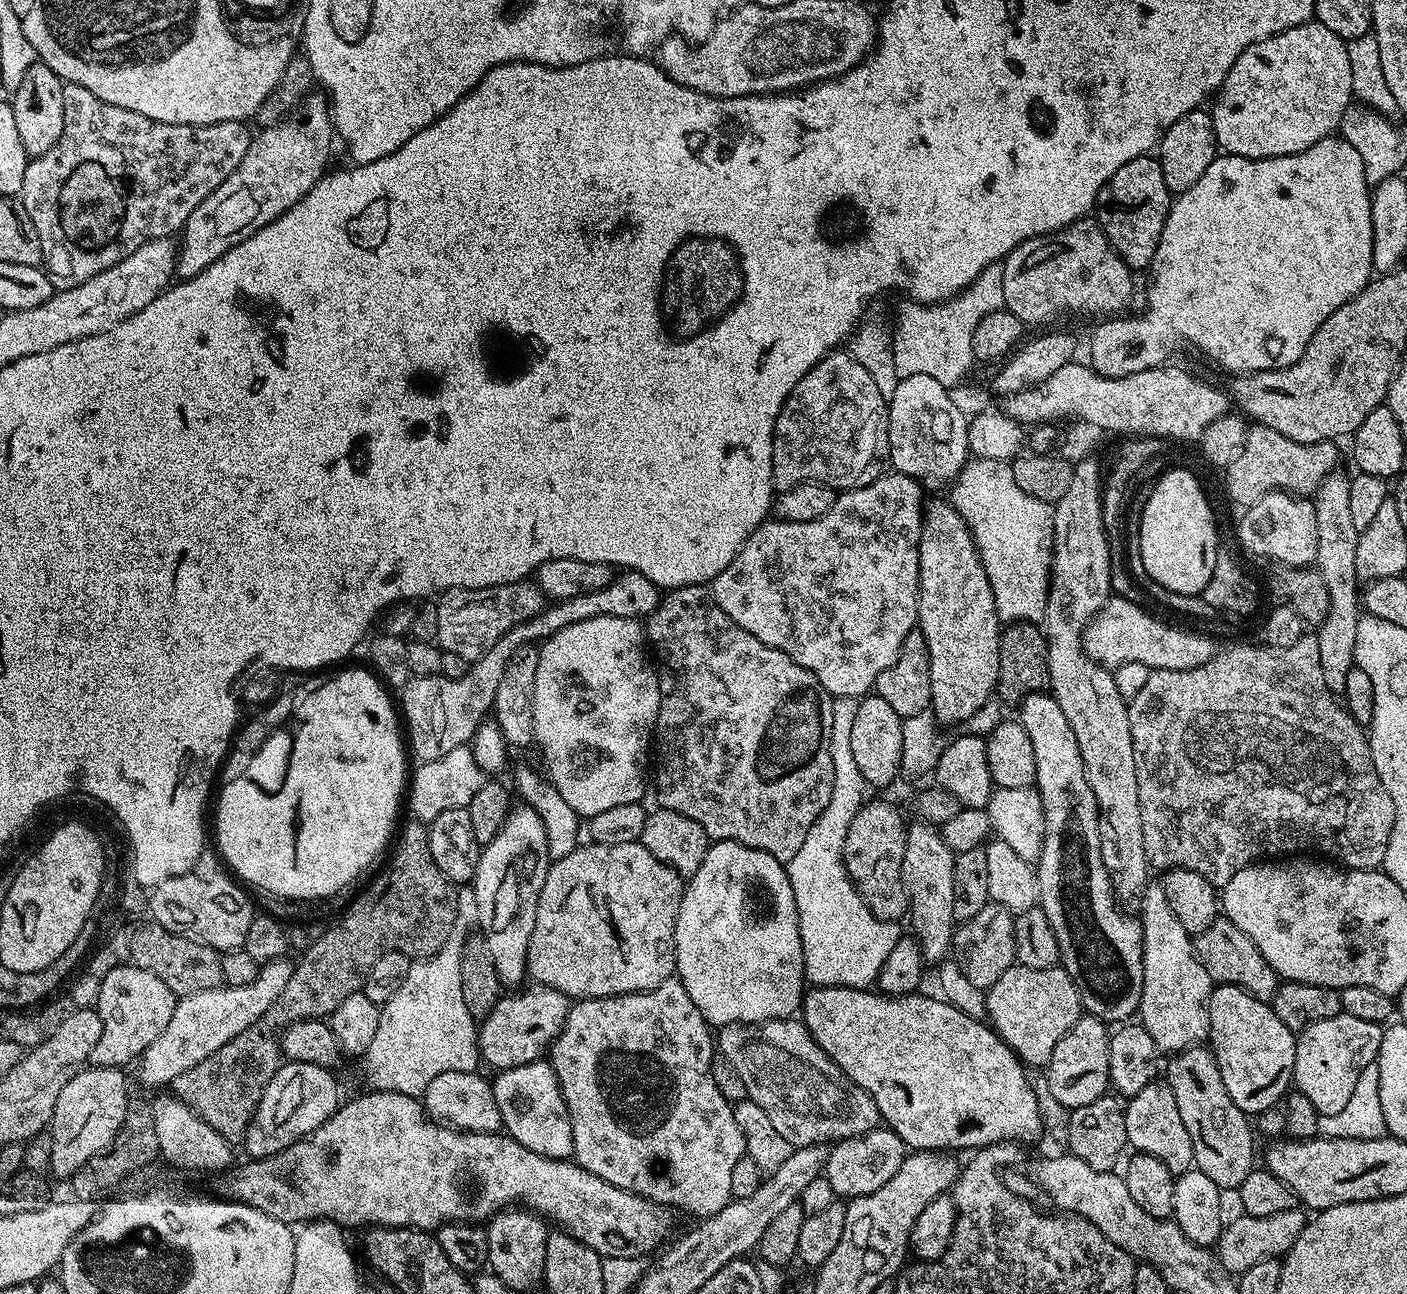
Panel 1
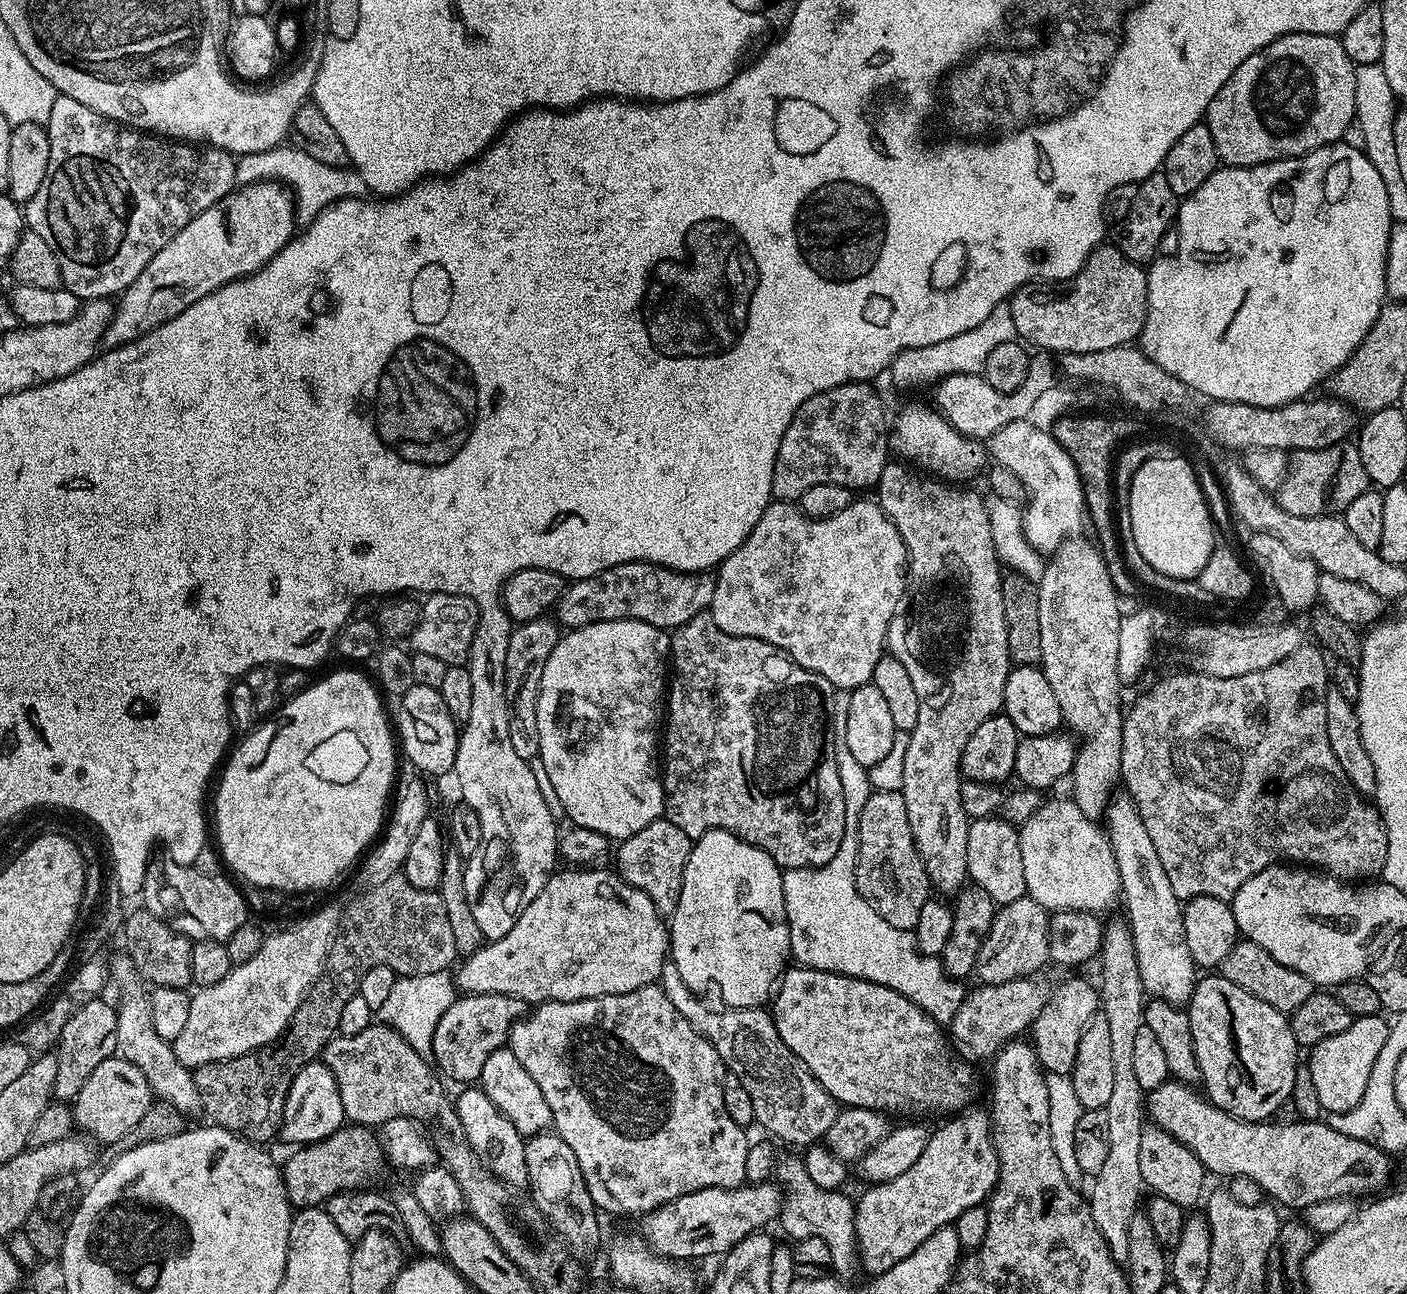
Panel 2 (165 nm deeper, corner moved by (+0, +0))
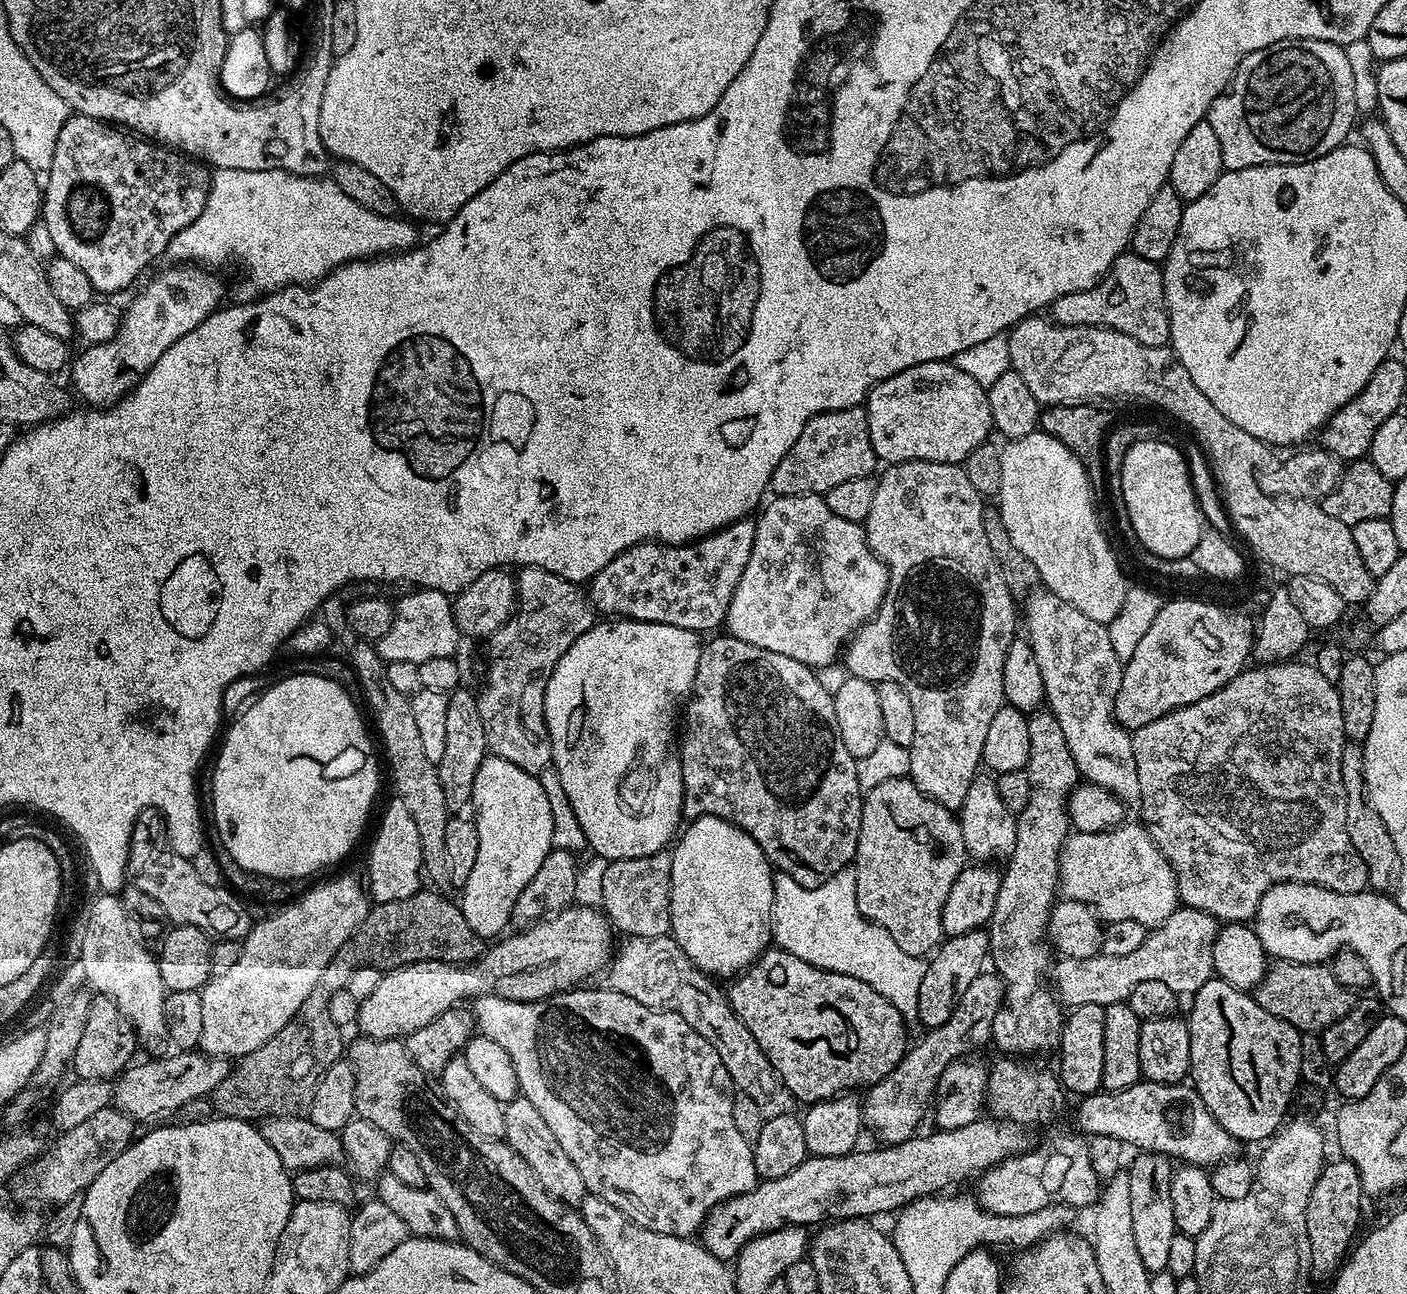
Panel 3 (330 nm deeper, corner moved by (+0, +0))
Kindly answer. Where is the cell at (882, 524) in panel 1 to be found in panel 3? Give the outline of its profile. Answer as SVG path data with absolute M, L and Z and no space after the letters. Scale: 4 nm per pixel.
M823 495L778 496L769 499L763 508L756 520L754 550L750 550L746 570L742 570L726 610L727 635L821 670L841 659L848 641L882 606L888 589L888 568L877 559L856 560L852 553L854 524L834 514Z

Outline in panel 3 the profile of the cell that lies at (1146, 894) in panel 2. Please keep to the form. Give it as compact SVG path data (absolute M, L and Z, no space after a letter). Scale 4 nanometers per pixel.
M1036 590L1023 601L1022 620L1028 623L1026 639L1034 650L1034 659L1038 661L1038 670L1042 673L1044 683L1044 699L1047 711L1058 720L1066 738L1066 746L1077 764L1079 775L1087 783L1097 784L1125 805L1132 806L1140 799L1138 786L1138 762L1134 762L1134 742L1132 732L1124 728L1116 720L1115 699L1122 685L1124 664L1114 654L1114 646L1110 642L1110 634L1105 625L1094 622L1094 618L1086 618L1082 610L1074 610L1070 602L1062 602L1058 594L1047 590Z

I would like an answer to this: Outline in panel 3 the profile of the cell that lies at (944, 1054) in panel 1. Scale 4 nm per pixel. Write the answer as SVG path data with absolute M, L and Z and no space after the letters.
M779 946L769 947L729 984L732 985L727 985L726 995L734 1014L754 1034L780 1081L805 1105L876 1084L895 1070L909 1047L902 1014L878 990L858 978L850 978L850 974L828 972L810 962L802 962L802 958Z

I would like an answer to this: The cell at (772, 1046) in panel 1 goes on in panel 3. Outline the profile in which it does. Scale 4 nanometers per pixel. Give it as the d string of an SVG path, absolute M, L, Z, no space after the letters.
M671 935L649 940L629 936L623 942L625 944L621 948L619 945L615 949L606 969L606 984L613 993L628 996L633 1004L641 1004L650 1010L678 1014L718 1054L720 1067L728 1071L729 1081L739 1091L754 1098L758 1106L762 1106L765 1117L793 1114L797 1111L796 1097L780 1081L762 1046L758 1046L754 1034L750 1034L738 1014L734 1014L725 989L719 988L715 979L694 966L694 962L686 958L686 954Z

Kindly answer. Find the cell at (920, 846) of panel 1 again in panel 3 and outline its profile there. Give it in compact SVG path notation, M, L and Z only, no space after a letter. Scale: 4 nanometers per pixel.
M911 460L901 464L889 464L883 470L885 472L881 471L876 480L874 500L871 503L869 516L862 523L862 529L868 535L868 544L873 552L871 555L888 568L888 589L880 609L848 641L842 653L842 664L849 668L847 671L853 676L873 682L893 680L898 682L898 686L902 686L902 690L906 690L914 706L914 742L908 749L910 756L908 776L916 783L918 790L926 793L931 800L947 808L958 810L962 802L966 802L966 790L970 790L970 782L974 782L978 769L981 767L984 758L982 746L986 746L986 733L990 730L990 722L994 714L998 714L998 710L1006 704L1002 686L1002 666L1006 658L1006 650L1017 635L1018 608L1017 605L1016 608L1012 605L1014 603L1012 591L1009 590L1008 584L998 570L998 562L994 558L994 550L990 550L990 542L986 542L985 497L980 496L978 490L974 490L970 478L966 478L964 467L946 462Z

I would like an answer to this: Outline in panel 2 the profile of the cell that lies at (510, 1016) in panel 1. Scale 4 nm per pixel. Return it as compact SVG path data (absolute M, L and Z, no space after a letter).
M464 994L453 999L446 1014L442 1014L432 1039L430 1056L434 1064L436 1059L435 1067L439 1075L457 1080L460 1086L468 1086L479 1081L482 1066L486 1066L486 1058L490 1058L494 1050L507 1045L512 1025L521 1019L525 1012L526 1005L523 1000L502 994Z

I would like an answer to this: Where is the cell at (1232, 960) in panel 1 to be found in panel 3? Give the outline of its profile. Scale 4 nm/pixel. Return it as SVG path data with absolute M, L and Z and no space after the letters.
M1273 959L1269 963L1263 978L1254 989L1254 999L1266 1014L1274 1014L1274 1018L1282 1018L1282 1022L1290 1022L1301 1034L1319 1034L1326 1026L1338 1022L1342 1014L1346 1014L1354 1003L1354 994L1348 988L1342 987L1338 978L1334 978L1331 967L1327 963L1323 964L1299 964L1289 960Z

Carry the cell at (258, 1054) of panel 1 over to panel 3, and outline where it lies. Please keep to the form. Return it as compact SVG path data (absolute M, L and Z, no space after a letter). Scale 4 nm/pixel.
M421 890L405 900L369 907L368 916L357 926L356 933L337 950L326 970L322 970L322 978L318 978L314 990L310 990L306 1002L302 1002L302 1006L296 1011L296 1019L291 1020L281 1032L274 1034L274 1038L267 1040L258 1050L247 1052L231 1065L228 1076L222 1078L210 1097L215 1111L229 1120L249 1122L261 1122L269 1116L299 1116L307 1113L318 1082L324 1077L328 1067L335 1060L341 1059L346 1052L345 1033L330 1018L330 998L334 998L338 990L347 988L350 974L354 974L354 970L369 966L402 968L416 960L437 960L467 966L473 960L479 960L485 951L485 937L474 934L474 930L470 930L470 922L466 922L459 907L436 892Z

